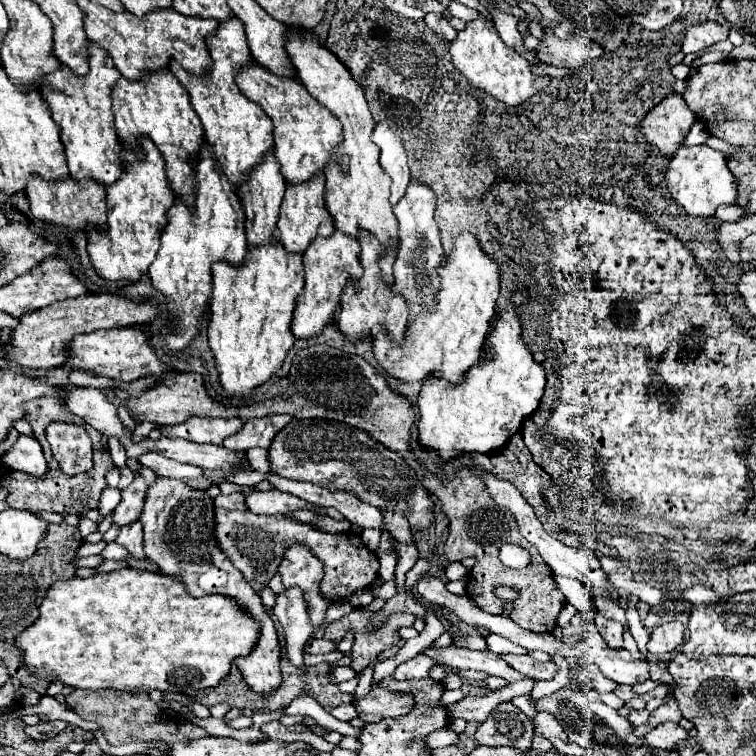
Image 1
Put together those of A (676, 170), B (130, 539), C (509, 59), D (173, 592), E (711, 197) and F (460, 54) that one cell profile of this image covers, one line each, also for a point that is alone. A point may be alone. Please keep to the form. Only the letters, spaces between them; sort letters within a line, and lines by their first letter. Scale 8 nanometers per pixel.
A E
B
C F
D

